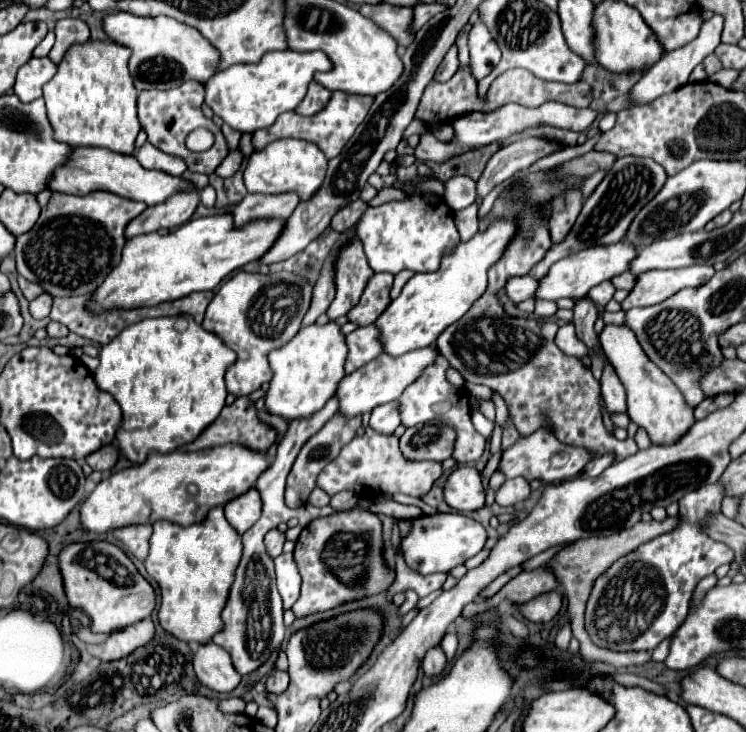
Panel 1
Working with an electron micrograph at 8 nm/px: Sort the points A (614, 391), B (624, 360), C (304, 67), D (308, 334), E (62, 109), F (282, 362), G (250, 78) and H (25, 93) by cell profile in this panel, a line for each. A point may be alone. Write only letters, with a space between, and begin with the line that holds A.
A
B
C G
D F
E
H

